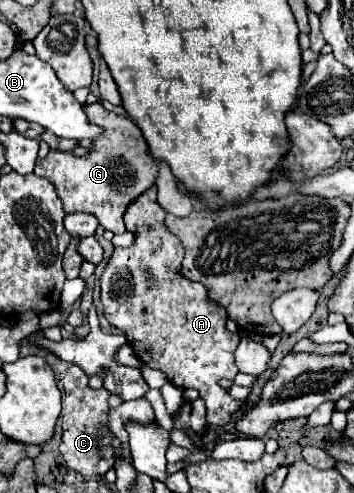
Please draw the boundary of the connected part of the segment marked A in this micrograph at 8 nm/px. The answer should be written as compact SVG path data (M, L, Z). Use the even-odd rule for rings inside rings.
M157 187L147 189L137 201L133 201L125 213L127 231L135 233L133 245L125 249L115 249L109 257L103 275L101 275L101 303L103 315L111 327L125 333L127 343L133 347L135 355L153 369L161 369L167 373L169 381L183 389L197 389L207 405L207 421L209 425L227 425L231 417L241 413L243 403L237 403L225 389L219 387L221 377L233 379L239 371L233 363L233 355L239 343L239 335L227 331L227 313L219 309L207 295L207 289L201 283L189 281L181 275L181 259L185 249L181 241L165 227L165 211L157 203Z

